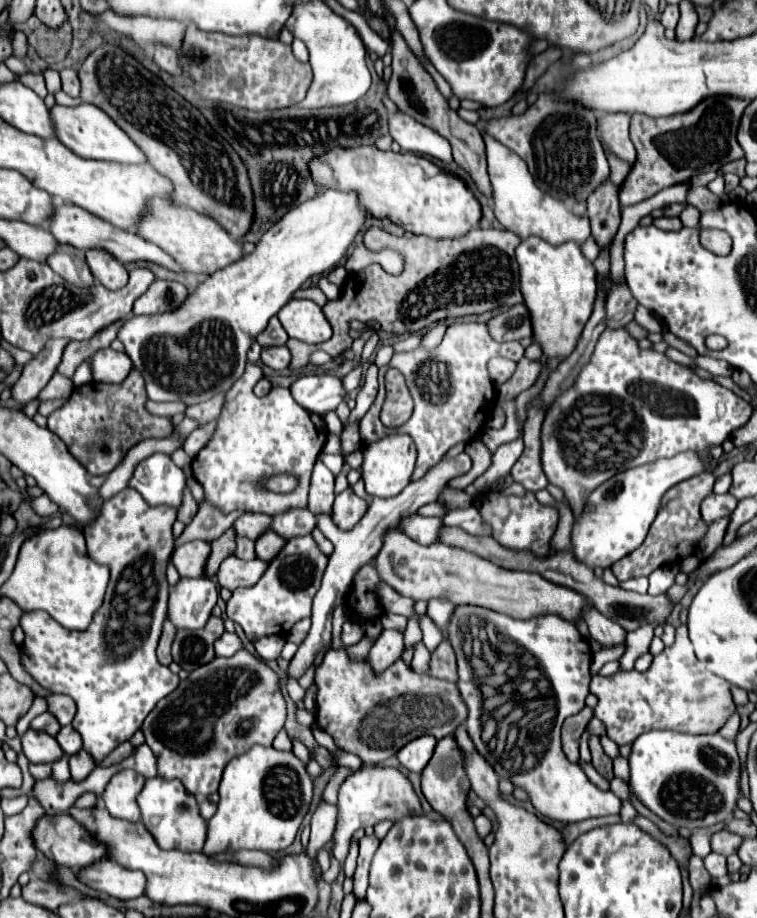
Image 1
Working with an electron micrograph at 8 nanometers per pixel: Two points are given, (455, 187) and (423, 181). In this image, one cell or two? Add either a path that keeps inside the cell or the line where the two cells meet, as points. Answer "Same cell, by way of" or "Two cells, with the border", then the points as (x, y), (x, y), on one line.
Same cell, by way of (437, 190)

